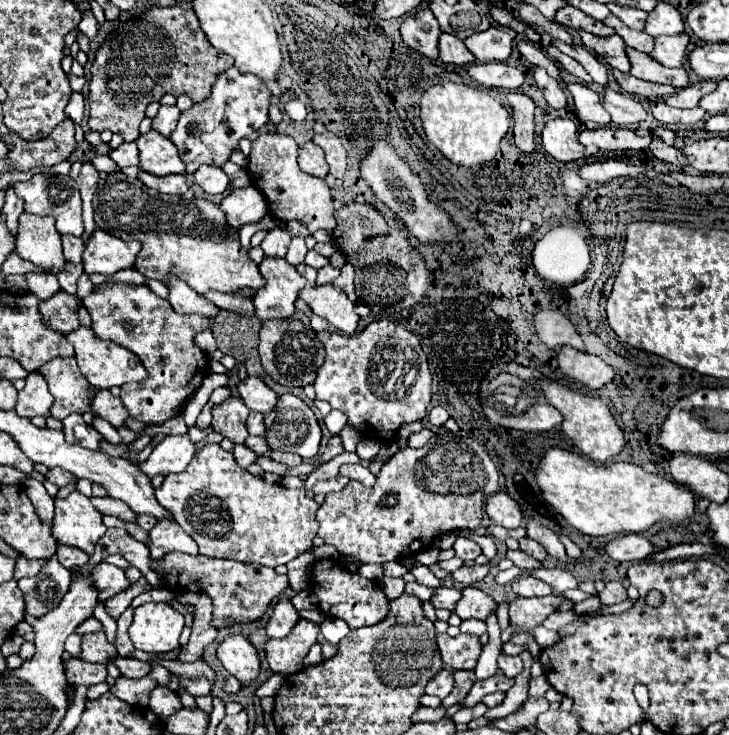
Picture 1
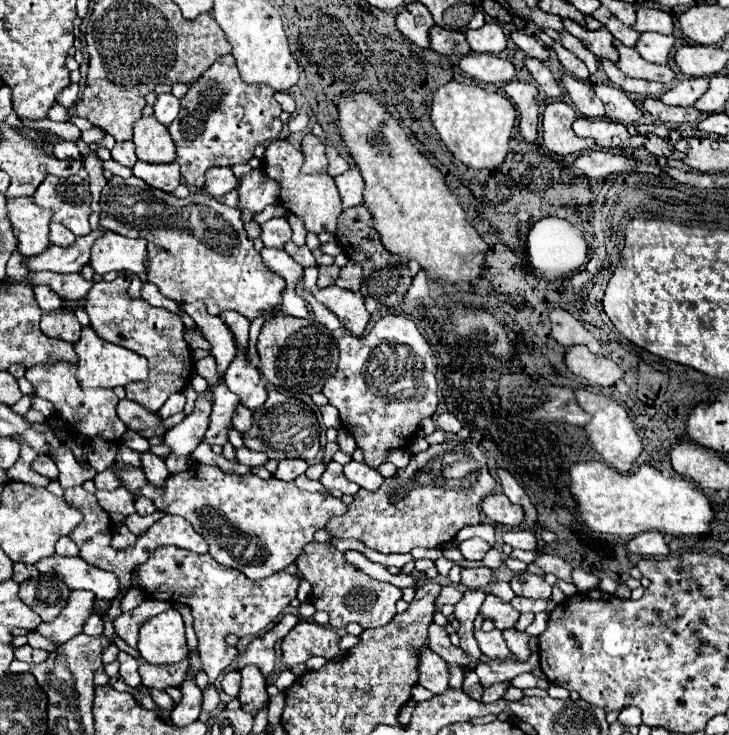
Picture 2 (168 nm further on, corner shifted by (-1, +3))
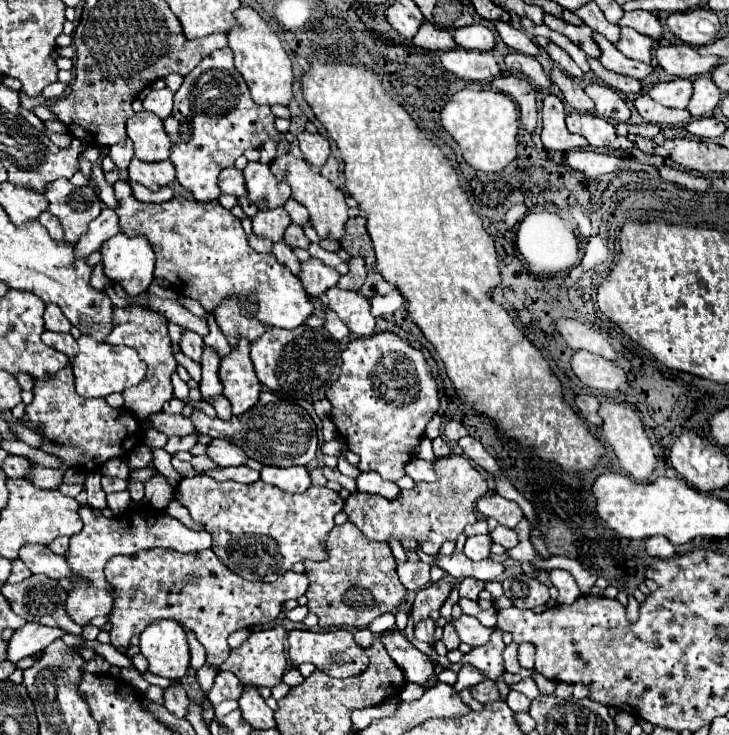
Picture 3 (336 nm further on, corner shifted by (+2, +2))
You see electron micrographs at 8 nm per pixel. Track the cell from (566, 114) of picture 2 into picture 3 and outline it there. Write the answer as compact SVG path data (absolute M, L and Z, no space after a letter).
M557 95L543 97L543 131L541 141L545 149L551 151L573 151L587 147L587 139L581 135L573 135L565 127L565 105Z

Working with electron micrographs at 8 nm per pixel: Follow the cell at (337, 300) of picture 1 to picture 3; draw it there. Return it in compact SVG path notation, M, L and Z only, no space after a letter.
M333 287L325 291L325 301L339 315L339 319L349 327L351 333L359 337L373 335L375 317L371 315L369 301L363 295Z

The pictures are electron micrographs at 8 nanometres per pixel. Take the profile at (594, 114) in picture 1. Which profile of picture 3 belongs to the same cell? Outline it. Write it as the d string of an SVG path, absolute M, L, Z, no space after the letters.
M553 69L551 71L551 81L561 89L565 103L575 109L575 111L583 111L583 113L595 113L595 105L593 101L585 95L583 85L575 79L571 79L569 75L565 75L561 69Z

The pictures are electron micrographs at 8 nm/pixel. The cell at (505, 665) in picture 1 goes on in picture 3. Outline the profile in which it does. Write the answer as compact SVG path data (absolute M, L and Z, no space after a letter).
M461 615L459 621L455 621L455 631L459 635L459 639L471 647L479 647L479 645L485 645L493 633L493 629L489 627L483 627L475 617L469 617L469 615Z

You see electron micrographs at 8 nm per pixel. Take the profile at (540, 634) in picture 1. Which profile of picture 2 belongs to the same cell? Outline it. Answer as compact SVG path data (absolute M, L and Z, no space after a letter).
M504 581L496 582L496 584L494 584L492 587L491 593L500 597L502 600L506 600L506 602L515 597L510 584Z

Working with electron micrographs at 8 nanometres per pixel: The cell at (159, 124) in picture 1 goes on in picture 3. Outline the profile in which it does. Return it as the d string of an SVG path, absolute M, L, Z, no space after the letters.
M167 87L159 91L149 91L149 95L143 99L143 109L155 113L161 119L167 119L173 109L173 93Z

